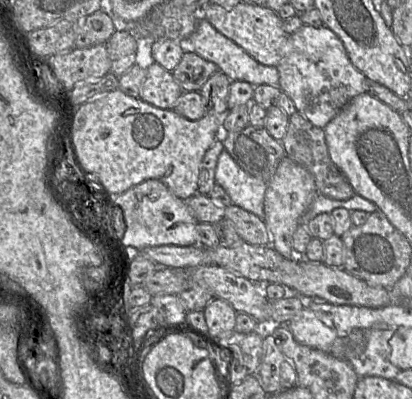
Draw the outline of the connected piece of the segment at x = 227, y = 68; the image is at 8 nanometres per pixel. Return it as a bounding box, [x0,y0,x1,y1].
[187,17,279,87]

